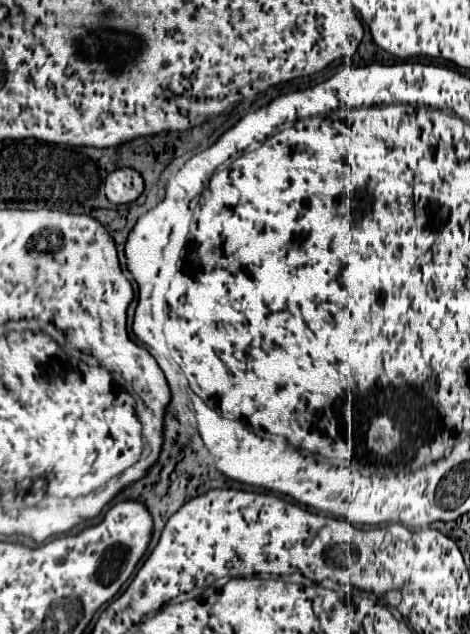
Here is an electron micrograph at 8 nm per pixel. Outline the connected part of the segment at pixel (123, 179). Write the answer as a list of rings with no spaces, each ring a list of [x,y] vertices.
[[[119,168],[107,176],[105,192],[107,200],[113,204],[133,202],[143,192],[143,178],[139,176],[139,172],[131,168]]]

